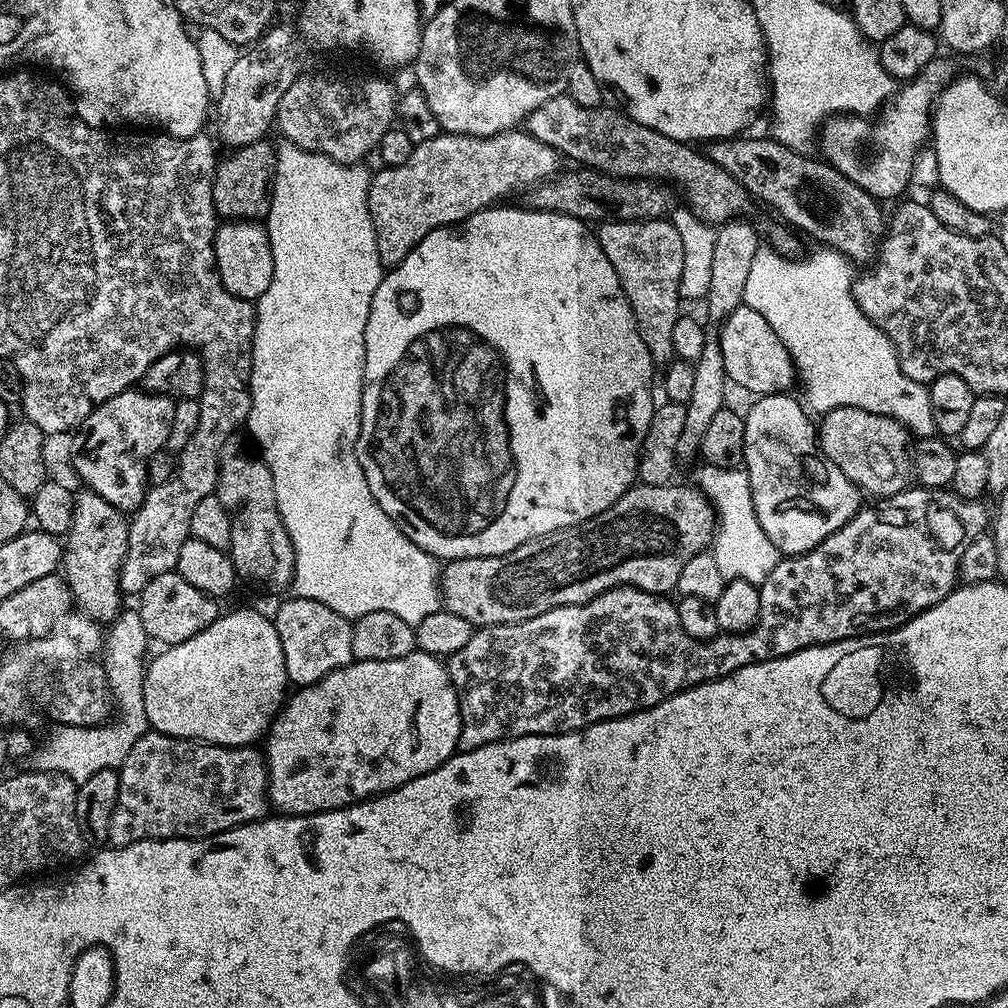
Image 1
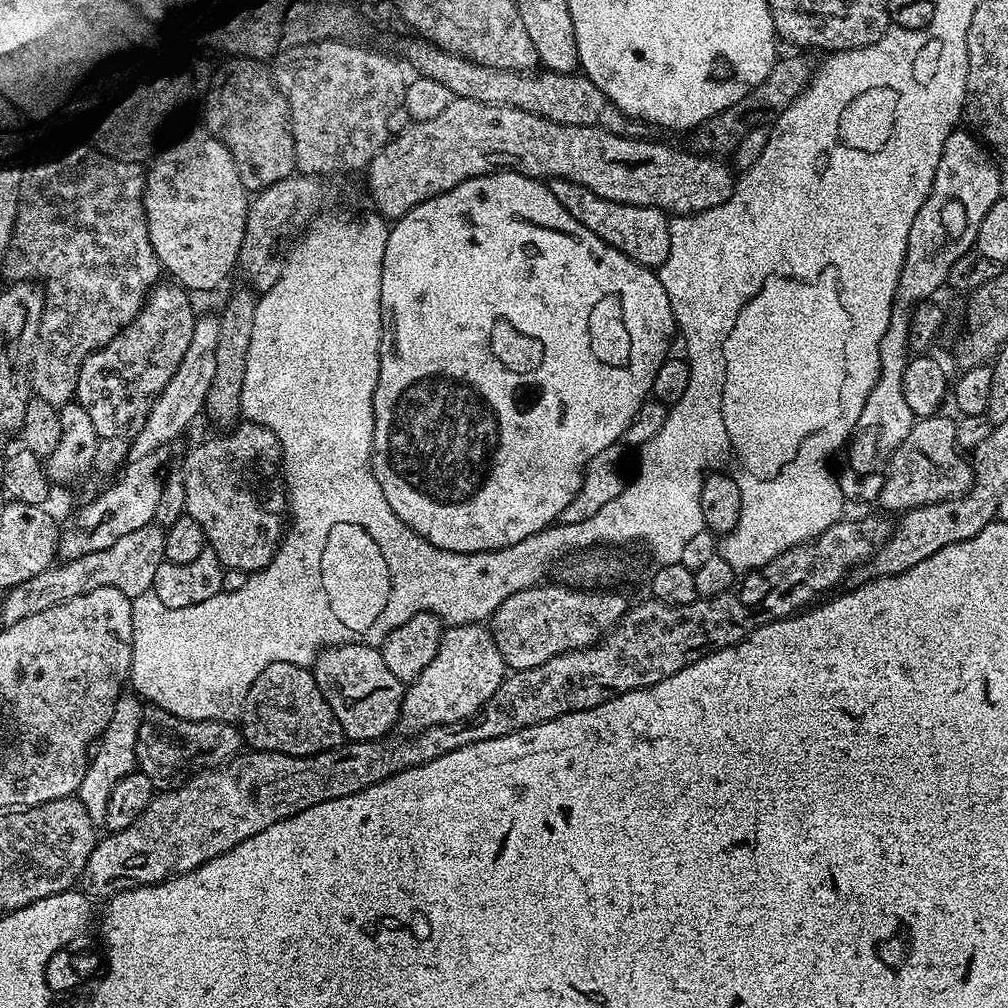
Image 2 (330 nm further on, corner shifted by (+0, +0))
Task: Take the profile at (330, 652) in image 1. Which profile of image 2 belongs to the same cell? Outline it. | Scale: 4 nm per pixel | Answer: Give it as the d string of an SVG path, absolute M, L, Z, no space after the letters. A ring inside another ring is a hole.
M371 644L325 646L316 655L311 670L318 682L318 690L322 690L349 741L378 740L397 727L406 686L390 674L386 662L382 662L379 647Z

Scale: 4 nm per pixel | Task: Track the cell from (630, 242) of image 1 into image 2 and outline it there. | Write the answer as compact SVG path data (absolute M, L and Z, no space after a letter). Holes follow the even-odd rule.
M561 176L547 181L547 186L556 195L558 202L562 202L562 206L566 206L566 210L570 210L570 214L574 214L578 222L582 222L582 226L598 234L598 238L602 238L610 246L622 250L622 254L626 254L634 262L653 270L659 270L662 262L666 262L666 254L670 254L669 213L660 208L610 202L594 194L594 190Z

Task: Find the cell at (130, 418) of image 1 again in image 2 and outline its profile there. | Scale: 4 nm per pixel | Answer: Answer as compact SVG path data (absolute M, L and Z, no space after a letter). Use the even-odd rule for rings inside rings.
M175 282L164 283L157 283L152 289L131 324L127 324L118 335L110 338L110 342L106 342L106 346L91 352L82 362L74 400L82 406L82 410L86 410L86 414L90 414L94 430L98 430L100 438L122 438L131 441L132 437L138 434L138 430L146 426L146 418L158 394L166 390L166 382L174 378L174 370L178 370L182 357L190 347L190 338L194 335L194 322L198 315L197 309L192 309L193 297Z

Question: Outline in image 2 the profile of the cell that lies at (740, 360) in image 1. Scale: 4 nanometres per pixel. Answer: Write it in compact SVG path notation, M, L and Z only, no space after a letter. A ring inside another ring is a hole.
M491 172L478 178L470 178L454 190L446 190L446 194L438 194L410 210L405 216L401 216L388 229L388 241L386 242L386 254L382 258L382 282L380 283L380 369L378 370L378 386L374 390L374 438L372 439L372 472L378 478L378 486L382 486L382 494L386 502L390 502L390 510L398 514L410 530L417 532L422 538L426 538L434 546L451 552L493 552L506 546L514 546L522 542L522 538L530 538L538 534L544 528L555 525L560 519L562 510L570 506L574 494L584 481L584 470L587 468L590 458L602 450L613 447L623 437L626 426L630 426L630 418L638 414L638 410L649 399L654 386L654 374L658 374L658 366L662 366L664 360L669 359L672 348L672 335L677 335L676 319L670 310L670 298L666 298L666 290L662 290L662 282L659 275L653 269L634 262L622 250L610 246L598 234L594 234L558 198L543 180L537 180L534 176L523 176L517 172Z

